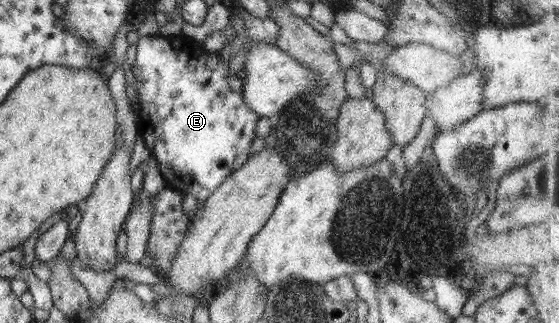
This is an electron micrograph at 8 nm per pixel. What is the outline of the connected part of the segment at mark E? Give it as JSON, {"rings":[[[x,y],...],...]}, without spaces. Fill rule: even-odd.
{"rings":[[[147,35],[139,36],[136,52],[136,60],[134,65],[131,66],[132,72],[136,78],[136,88],[138,88],[138,102],[140,102],[140,109],[138,109],[137,116],[139,118],[139,132],[143,141],[146,143],[147,148],[151,155],[157,160],[158,168],[163,176],[165,184],[170,188],[175,188],[182,194],[194,194],[198,203],[198,210],[196,210],[196,216],[200,209],[205,204],[206,199],[224,182],[224,179],[230,176],[233,171],[238,170],[247,160],[250,155],[251,146],[254,139],[257,137],[257,122],[259,116],[252,113],[252,110],[248,110],[248,106],[244,104],[242,96],[242,85],[244,82],[245,72],[238,71],[237,73],[230,73],[228,71],[228,62],[230,62],[231,56],[224,51],[218,51],[215,53],[208,52],[201,47],[201,44],[197,40],[190,37],[180,35],[169,35],[164,37],[160,35]]]}

